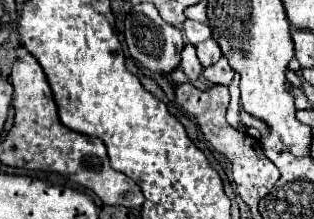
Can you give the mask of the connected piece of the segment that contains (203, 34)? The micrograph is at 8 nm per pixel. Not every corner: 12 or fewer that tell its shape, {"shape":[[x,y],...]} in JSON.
{"shape":[[183,23],[183,35],[191,45],[211,37],[211,29],[205,23]]}

